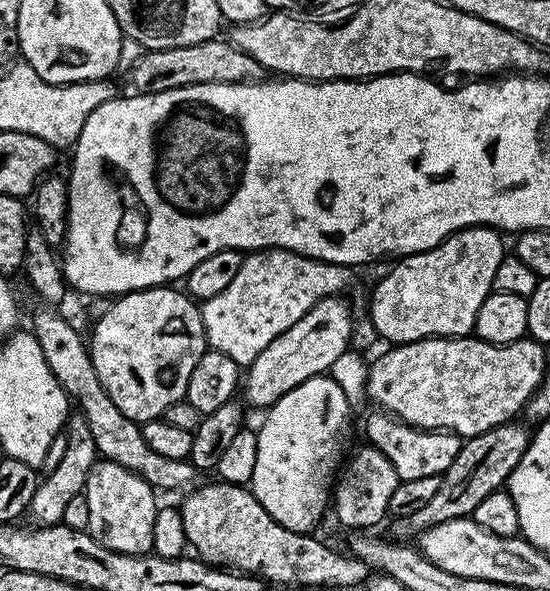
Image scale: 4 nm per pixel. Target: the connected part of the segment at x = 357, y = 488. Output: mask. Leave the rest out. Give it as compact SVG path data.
M363 446L348 460L332 488L332 516L334 512L335 518L343 524L343 529L374 530L382 519L387 519L392 494L400 483L398 475L392 462L388 462L388 458L380 454L380 450L369 446Z

